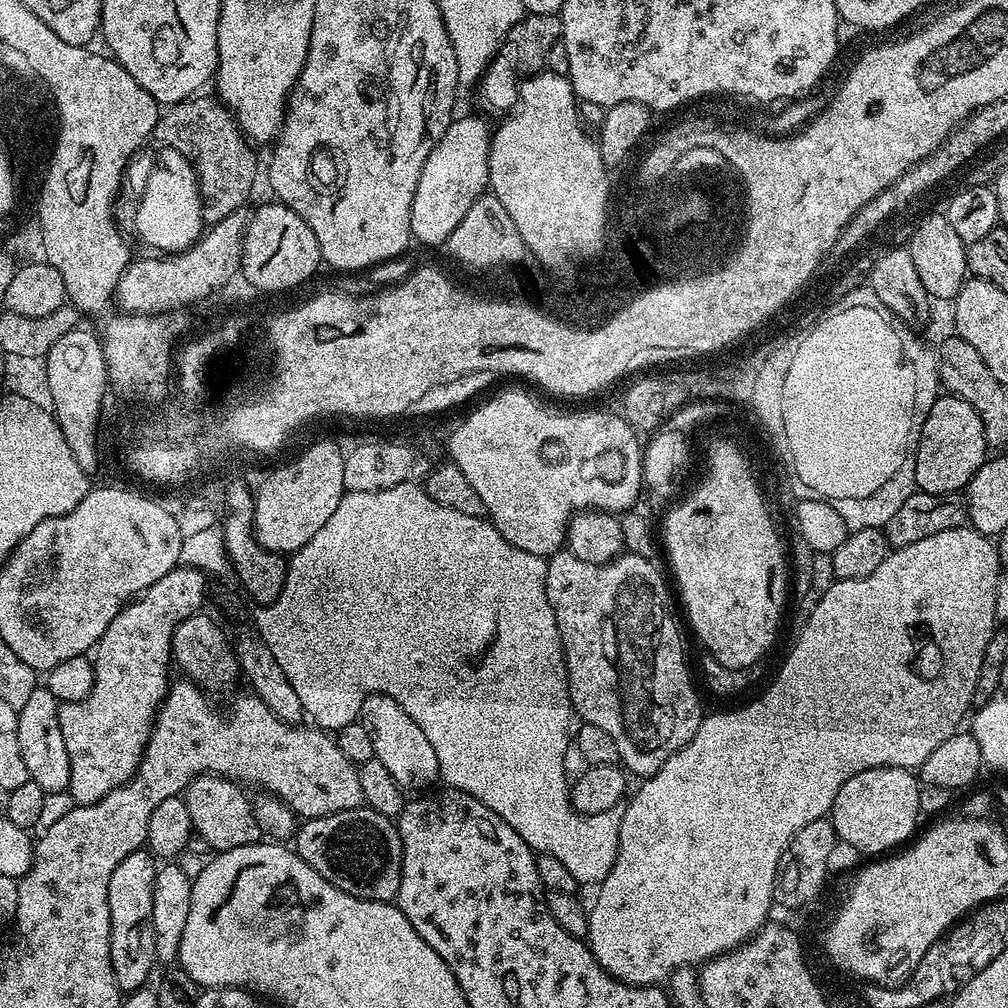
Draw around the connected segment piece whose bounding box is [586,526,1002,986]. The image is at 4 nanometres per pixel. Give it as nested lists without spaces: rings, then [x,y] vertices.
[[[961,526],[951,528],[950,530],[942,530],[942,534],[930,534],[930,538],[922,538],[918,542],[910,542],[910,546],[902,546],[895,550],[889,551],[887,558],[882,562],[882,566],[878,566],[878,570],[874,570],[874,574],[866,574],[866,578],[854,578],[853,580],[837,580],[836,583],[830,586],[830,590],[819,593],[816,605],[812,608],[812,613],[808,616],[808,621],[804,624],[804,629],[800,632],[800,637],[796,640],[796,645],[788,652],[788,657],[784,660],[784,665],[780,668],[780,673],[772,680],[772,685],[761,694],[757,700],[749,702],[745,708],[740,708],[737,712],[716,712],[713,716],[705,715],[701,719],[698,730],[694,734],[694,738],[690,738],[690,742],[686,742],[686,746],[682,746],[682,750],[678,750],[670,758],[666,758],[666,762],[662,762],[662,766],[653,776],[647,777],[643,781],[644,784],[636,793],[631,793],[630,799],[623,805],[620,812],[620,833],[618,834],[618,850],[616,851],[616,861],[614,866],[606,874],[606,878],[600,881],[595,889],[596,901],[590,904],[588,908],[588,934],[586,943],[591,948],[596,961],[605,968],[605,970],[613,976],[615,980],[622,981],[623,984],[638,984],[641,986],[656,986],[661,982],[667,981],[671,972],[678,970],[679,967],[699,966],[706,960],[713,960],[716,956],[721,956],[723,952],[729,952],[731,948],[737,948],[739,944],[744,944],[751,936],[756,935],[761,928],[764,927],[769,919],[768,911],[774,908],[772,895],[774,894],[774,878],[776,877],[776,867],[782,858],[782,854],[786,850],[786,846],[790,842],[790,838],[802,826],[810,826],[810,822],[815,820],[825,819],[831,813],[832,803],[834,798],[838,798],[838,790],[842,790],[842,786],[846,782],[850,782],[850,778],[854,778],[854,774],[858,774],[867,768],[907,768],[909,770],[919,769],[922,762],[926,762],[926,758],[930,758],[930,753],[938,747],[942,742],[946,742],[946,738],[950,738],[956,732],[961,731],[960,724],[969,715],[970,709],[973,707],[972,699],[974,698],[974,690],[978,686],[978,678],[980,677],[980,667],[982,666],[982,654],[986,654],[986,646],[990,642],[993,632],[997,631],[998,621],[994,614],[994,590],[996,589],[996,579],[1002,574],[1000,566],[1000,553],[997,545],[993,543],[989,537],[984,536],[981,532],[976,531],[971,526]]]

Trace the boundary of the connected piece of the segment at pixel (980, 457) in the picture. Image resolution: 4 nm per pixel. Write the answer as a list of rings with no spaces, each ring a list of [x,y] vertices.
[[[947,394],[937,395],[934,406],[930,406],[930,414],[922,422],[920,431],[920,441],[916,444],[916,465],[914,474],[916,475],[916,488],[926,494],[935,496],[952,496],[967,488],[970,478],[984,465],[990,449],[984,431],[982,430],[982,420],[978,418],[978,412],[970,402],[962,402],[962,398]]]

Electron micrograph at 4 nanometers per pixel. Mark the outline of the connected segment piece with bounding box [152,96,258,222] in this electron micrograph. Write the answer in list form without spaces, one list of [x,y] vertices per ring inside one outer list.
[[[195,96],[165,109],[156,122],[152,136],[154,140],[159,141],[159,145],[174,149],[189,160],[200,185],[200,193],[205,205],[205,217],[215,222],[234,212],[241,211],[246,206],[244,204],[256,184],[258,160],[254,152],[255,147],[241,130],[237,120],[233,118],[232,112],[219,99],[212,96],[202,97]]]

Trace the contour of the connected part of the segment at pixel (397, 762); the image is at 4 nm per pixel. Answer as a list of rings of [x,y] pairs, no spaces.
[[[381,692],[366,697],[360,707],[359,719],[367,724],[368,731],[372,733],[374,758],[386,766],[390,778],[394,778],[400,788],[428,790],[435,785],[432,783],[440,780],[438,754],[434,754],[434,746],[430,746],[422,726],[418,726],[418,722],[414,722],[414,718],[410,718],[410,714],[406,714],[406,710],[394,702],[394,698]]]

